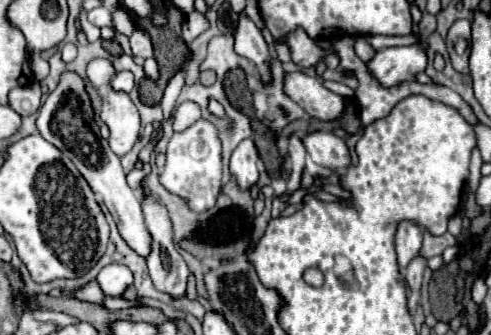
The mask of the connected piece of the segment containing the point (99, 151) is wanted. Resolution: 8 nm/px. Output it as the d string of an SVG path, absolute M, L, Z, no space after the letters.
M73 70L63 72L55 90L49 92L47 100L39 108L35 124L37 124L39 134L47 142L57 146L77 166L77 170L83 174L83 178L87 180L91 190L99 196L99 200L103 200L103 204L109 208L113 220L117 222L117 228L119 228L121 236L125 238L125 242L137 254L147 256L149 246L151 246L151 236L149 236L145 220L143 220L141 204L139 204L137 196L133 194L133 190L125 182L125 172L123 172L119 156L113 154L113 150L109 148L109 142L105 138L101 138L101 134L99 134L91 98L85 90L85 78Z

